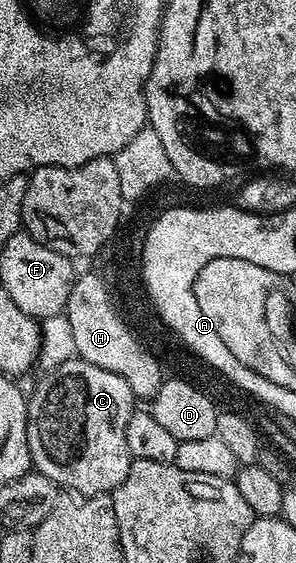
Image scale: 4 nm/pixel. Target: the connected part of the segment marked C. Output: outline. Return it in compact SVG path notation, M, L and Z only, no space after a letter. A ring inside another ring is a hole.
M73 358L51 369L36 384L28 396L28 425L26 438L32 455L32 466L46 478L50 478L61 489L71 490L81 496L111 494L130 474L132 455L126 446L126 422L130 422L134 411L134 397L126 378L102 370L90 362Z

